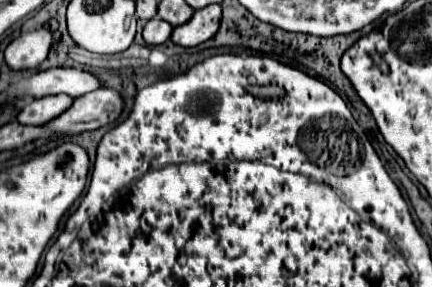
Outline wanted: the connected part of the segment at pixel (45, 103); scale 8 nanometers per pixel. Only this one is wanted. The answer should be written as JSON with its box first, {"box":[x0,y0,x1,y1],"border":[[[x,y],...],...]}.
{"box":[17,95,73,125],"border":[[[47,95],[25,101],[25,105],[17,113],[17,121],[23,125],[43,125],[49,119],[61,115],[61,111],[69,109],[71,103],[73,99],[69,95]]]}

